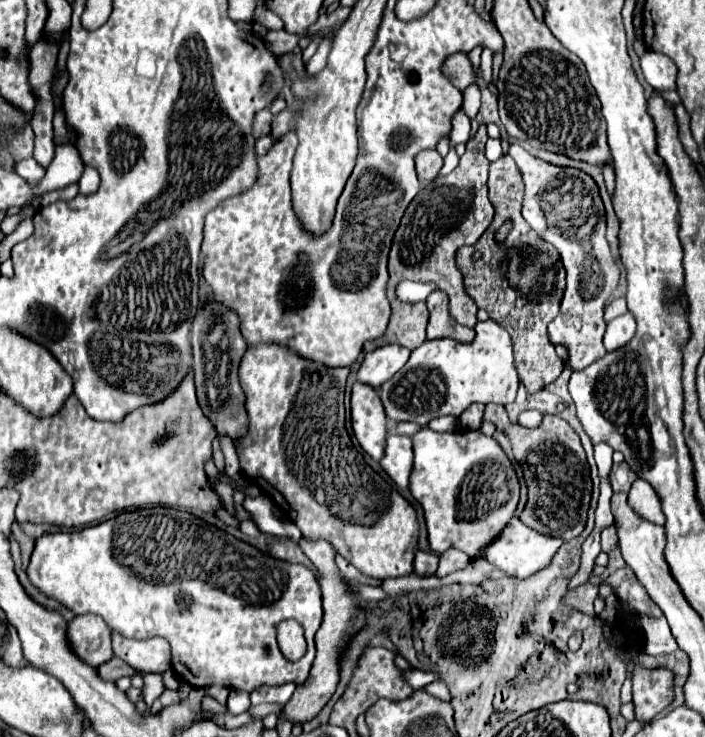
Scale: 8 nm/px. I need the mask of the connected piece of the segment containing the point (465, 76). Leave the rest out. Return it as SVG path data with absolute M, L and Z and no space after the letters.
M452 53L452 55L448 55L444 59L444 63L442 63L442 71L450 79L450 83L454 87L458 87L460 91L474 85L476 79L478 79L478 75L472 69L468 53Z

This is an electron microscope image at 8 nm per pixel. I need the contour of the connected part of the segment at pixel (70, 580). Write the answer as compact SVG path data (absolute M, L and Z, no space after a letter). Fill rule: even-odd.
M150 507L150 509L134 509L134 511L126 511L114 519L108 519L100 525L94 527L86 527L80 531L70 531L70 533L46 533L40 539L36 539L36 547L28 565L28 577L30 581L44 591L46 595L58 599L60 603L64 603L68 609L72 609L76 615L84 615L84 613L94 613L94 615L102 615L104 621L108 623L108 627L112 631L122 633L124 637L132 637L132 639L148 639L148 637L164 637L170 641L172 647L172 669L174 673L180 677L180 681L188 683L190 687L210 687L214 683L224 685L228 689L242 689L242 691L252 691L256 687L262 685L282 685L282 683L296 683L300 685L306 677L308 671L312 667L314 661L314 635L322 623L322 595L320 595L320 587L316 581L316 575L312 569L300 565L300 563L288 563L282 559L276 559L232 535L228 535L226 531L194 517L192 513L186 511L176 511L170 507ZM284 619L298 619L300 625L304 627L306 633L306 643L308 643L308 651L300 661L288 661L284 659L284 655L278 649L276 643L276 625Z

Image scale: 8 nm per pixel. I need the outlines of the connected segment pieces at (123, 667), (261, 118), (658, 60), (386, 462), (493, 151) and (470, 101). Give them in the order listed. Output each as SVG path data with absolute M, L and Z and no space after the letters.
M112 657L112 661L100 665L100 677L108 681L116 681L120 677L134 677L134 675L138 675L138 671L118 657Z
M264 109L264 111L260 111L260 113L256 115L256 125L254 125L256 139L270 133L270 129L272 129L272 117L274 117L274 115L272 115L268 109Z
M646 51L640 59L642 63L642 71L646 81L658 89L658 91L674 91L676 89L676 63L666 57L664 53L656 53L656 51Z
M390 435L380 465L400 489L408 487L408 479L412 473L412 459L414 459L412 439L402 435Z
M488 139L488 143L486 143L486 159L492 163L492 161L496 161L500 157L502 157L500 139Z
M472 87L472 89L466 89L464 91L464 105L462 105L462 111L474 119L476 113L480 109L480 89L478 87Z

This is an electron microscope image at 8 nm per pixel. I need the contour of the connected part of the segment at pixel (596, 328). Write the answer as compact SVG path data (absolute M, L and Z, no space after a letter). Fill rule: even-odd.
M516 143L510 145L510 157L516 161L516 165L524 175L526 195L524 195L522 217L544 241L552 243L558 249L562 263L566 267L566 293L558 317L548 325L548 339L552 345L566 347L568 351L566 365L572 371L582 371L606 355L606 349L602 345L602 335L606 329L602 313L608 297L612 295L612 291L618 287L620 281L620 269L604 237L606 215L598 193L598 185L584 171L550 165L530 155L524 147ZM584 205L592 205L592 217L588 219L584 215ZM580 227L584 227L586 231L590 229L588 235L590 241L588 239L580 241L576 237L576 231Z

